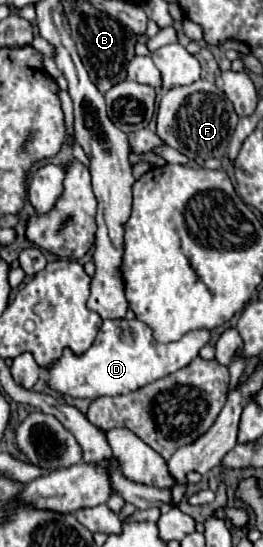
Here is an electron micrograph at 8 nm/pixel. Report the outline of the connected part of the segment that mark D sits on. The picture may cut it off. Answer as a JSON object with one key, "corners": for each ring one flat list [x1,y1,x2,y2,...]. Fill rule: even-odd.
{"corners":[[104,320,94,344,82,356,64,352,64,356,56,360,50,370,50,388,74,398,128,394,188,366,208,342,210,330,194,330,184,334,178,342,162,344,154,340,152,328,140,320]]}

